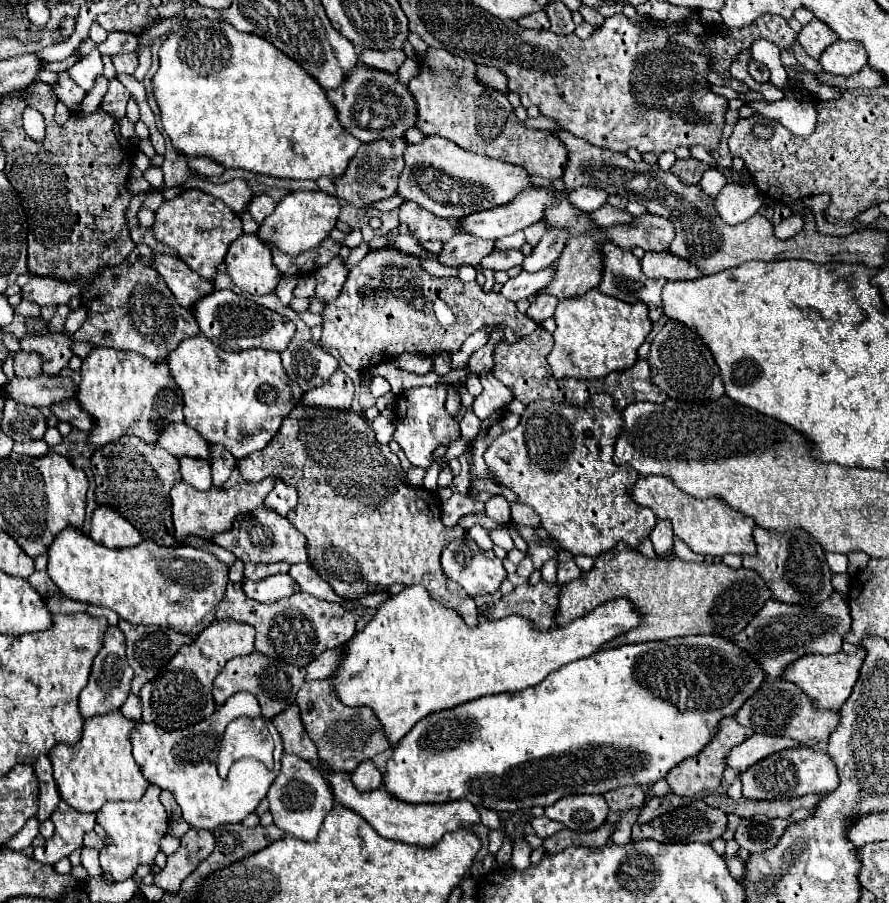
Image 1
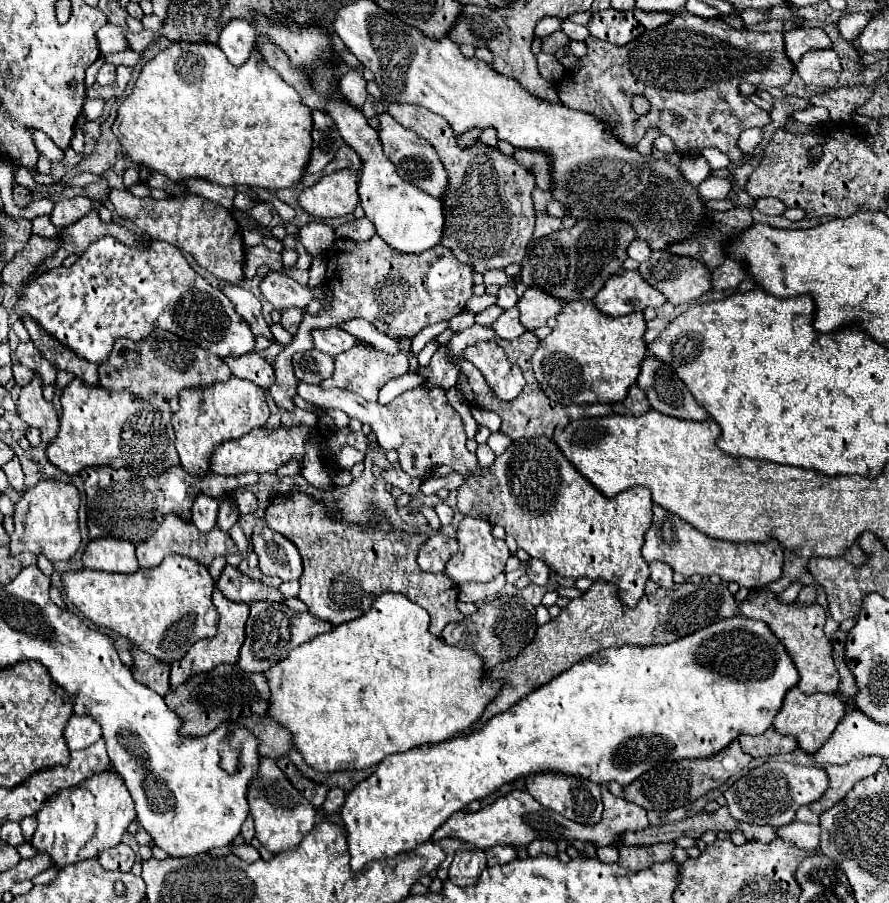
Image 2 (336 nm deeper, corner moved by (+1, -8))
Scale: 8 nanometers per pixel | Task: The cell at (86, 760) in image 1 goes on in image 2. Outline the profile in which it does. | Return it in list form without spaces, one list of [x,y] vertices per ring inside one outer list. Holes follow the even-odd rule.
[[[104,771],[94,775],[90,781],[84,781],[62,791],[54,799],[48,799],[38,811],[36,819],[38,829],[30,845],[38,853],[46,853],[52,859],[52,865],[60,869],[84,859],[98,857],[100,851],[118,845],[128,825],[136,819],[136,809],[120,775]]]

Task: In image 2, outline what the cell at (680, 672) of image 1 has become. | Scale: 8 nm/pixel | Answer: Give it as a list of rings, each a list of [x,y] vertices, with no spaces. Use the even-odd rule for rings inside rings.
[[[736,615],[732,619],[726,621],[718,621],[706,629],[694,631],[692,635],[686,635],[670,645],[654,645],[654,647],[620,647],[620,649],[604,649],[602,653],[594,653],[582,661],[578,661],[576,665],[572,665],[568,671],[564,671],[562,675],[554,677],[550,683],[542,685],[540,689],[532,691],[528,697],[524,697],[520,703],[516,703],[514,707],[510,707],[504,713],[494,715],[482,729],[470,733],[468,737],[454,737],[448,739],[444,743],[438,743],[434,747],[416,747],[410,749],[406,753],[400,755],[390,755],[386,757],[378,769],[364,779],[362,783],[358,783],[344,801],[342,807],[342,823],[346,829],[346,839],[348,839],[348,851],[350,851],[350,867],[354,871],[360,871],[368,861],[374,859],[382,859],[382,857],[396,857],[398,853],[406,853],[422,843],[426,843],[432,833],[456,811],[464,809],[466,805],[470,805],[472,801],[484,799],[490,793],[498,791],[504,783],[522,779],[530,773],[542,773],[542,771],[560,771],[566,775],[576,775],[576,777],[590,777],[594,783],[606,785],[608,781],[618,781],[622,787],[632,783],[634,779],[638,779],[642,773],[646,773],[648,769],[656,767],[660,761],[664,759],[696,759],[696,757],[710,757],[718,751],[722,751],[726,745],[730,745],[730,741],[734,741],[740,733],[748,733],[748,735],[760,735],[762,731],[766,731],[774,717],[778,715],[784,695],[796,687],[800,675],[798,669],[792,661],[792,657],[788,655],[786,647],[778,641],[778,637],[774,637],[774,633],[770,631],[770,627],[764,621],[754,621],[748,619],[744,615]]]

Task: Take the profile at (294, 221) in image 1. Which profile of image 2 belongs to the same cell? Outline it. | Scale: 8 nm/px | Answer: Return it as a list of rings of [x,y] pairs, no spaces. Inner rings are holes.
[[[340,169],[324,175],[316,185],[300,193],[300,205],[316,219],[336,219],[354,211],[358,205],[358,173]]]

